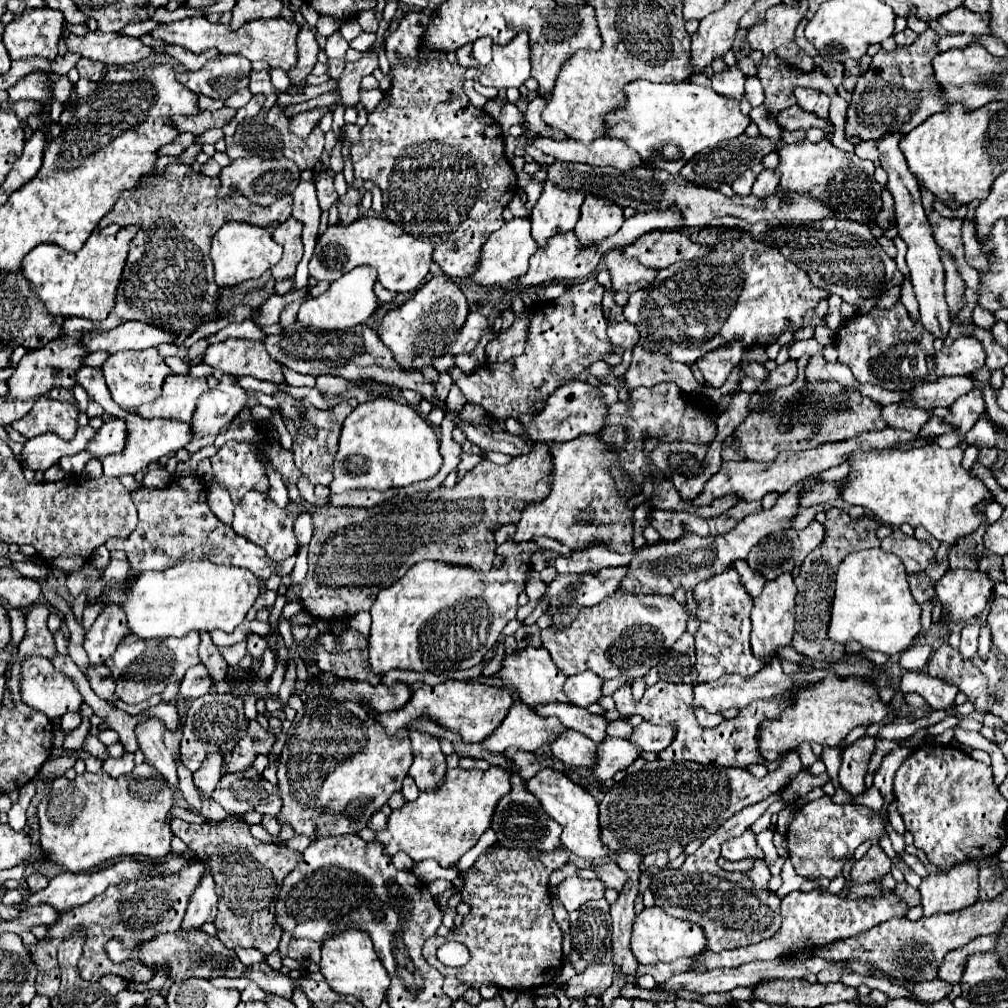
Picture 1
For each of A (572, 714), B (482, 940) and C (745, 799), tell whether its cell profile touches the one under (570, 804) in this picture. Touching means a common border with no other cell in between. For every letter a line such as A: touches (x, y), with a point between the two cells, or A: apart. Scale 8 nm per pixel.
A: apart
B: touches (566, 850)
C: touches (600, 831)

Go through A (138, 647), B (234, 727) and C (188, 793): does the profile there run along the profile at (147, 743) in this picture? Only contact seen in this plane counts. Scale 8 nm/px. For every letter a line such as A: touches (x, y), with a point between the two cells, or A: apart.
A: apart
B: touches (180, 743)
C: touches (177, 772)

